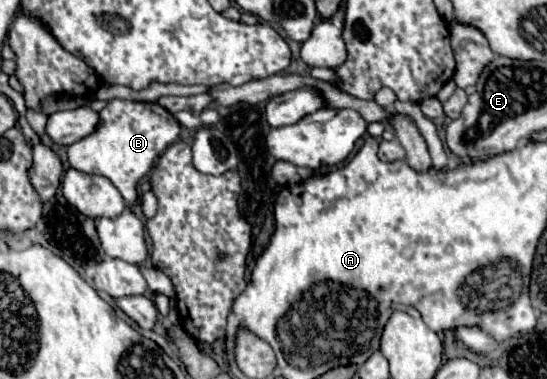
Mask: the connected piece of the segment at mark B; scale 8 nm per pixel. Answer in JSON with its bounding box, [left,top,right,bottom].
[69,100,181,208]

